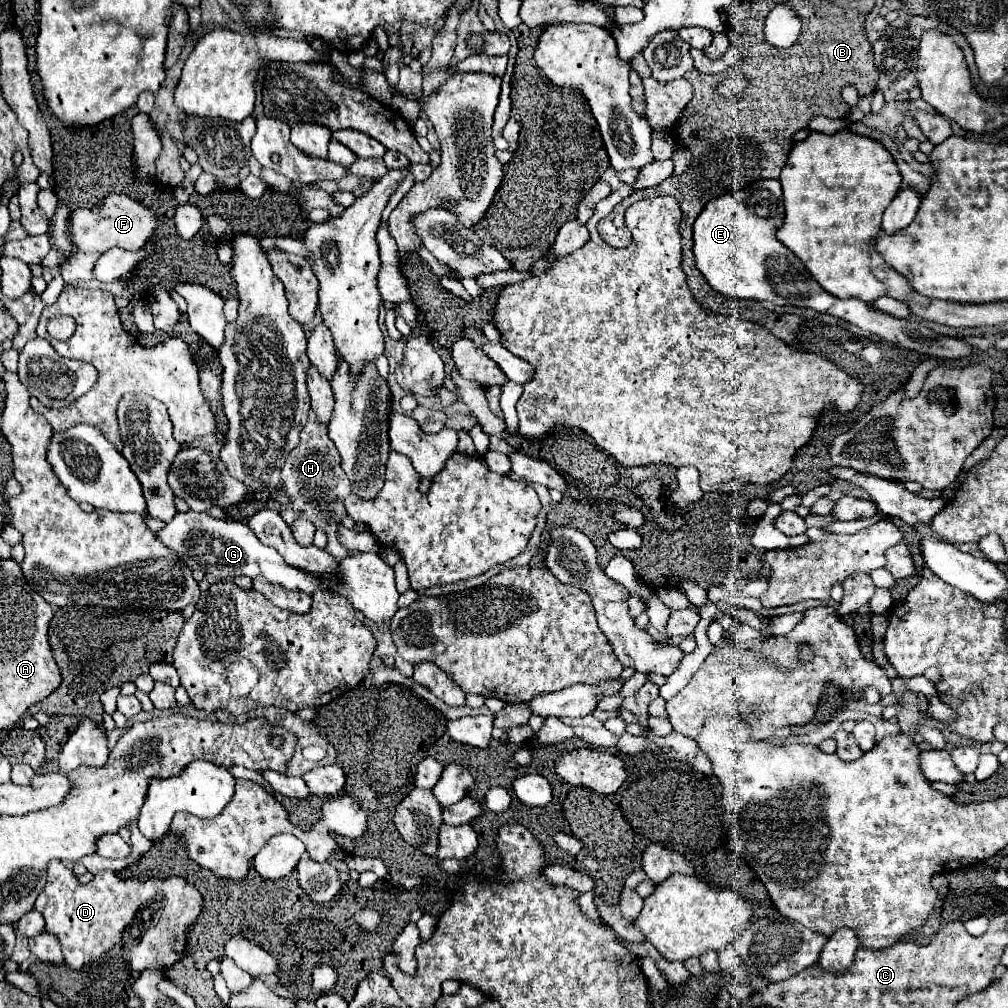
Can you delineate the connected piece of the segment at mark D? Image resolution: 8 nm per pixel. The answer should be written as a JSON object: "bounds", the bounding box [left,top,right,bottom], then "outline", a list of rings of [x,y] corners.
{"bounds":[35,861,203,971],"outline":[[[51,861],[47,875],[49,875],[47,883],[35,901],[35,909],[45,917],[45,929],[59,937],[65,963],[71,969],[81,969],[85,963],[91,963],[99,955],[107,953],[115,943],[121,941],[123,931],[129,927],[129,929],[137,929],[137,933],[139,933],[137,943],[131,947],[133,969],[135,971],[145,971],[145,969],[165,971],[169,965],[173,965],[175,961],[179,961],[185,955],[189,925],[197,921],[197,917],[203,909],[203,897],[195,889],[195,885],[191,885],[189,881],[185,881],[183,877],[177,877],[177,875],[141,881],[135,877],[123,879],[111,871],[99,871],[97,875],[93,875],[93,879],[89,883],[83,885],[83,883],[75,881],[75,873],[69,867],[65,867],[61,861]]]}

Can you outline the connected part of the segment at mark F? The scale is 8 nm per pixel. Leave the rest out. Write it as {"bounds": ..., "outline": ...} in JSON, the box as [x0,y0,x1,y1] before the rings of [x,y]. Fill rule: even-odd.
{"bounds":[69,193,157,253],"outline":[[[111,193],[101,203],[97,203],[93,209],[75,209],[71,213],[69,221],[69,233],[71,241],[75,243],[75,249],[79,253],[105,253],[113,247],[121,247],[127,251],[141,249],[157,229],[157,215],[153,209],[141,205],[139,201],[133,201],[125,195]]]}

